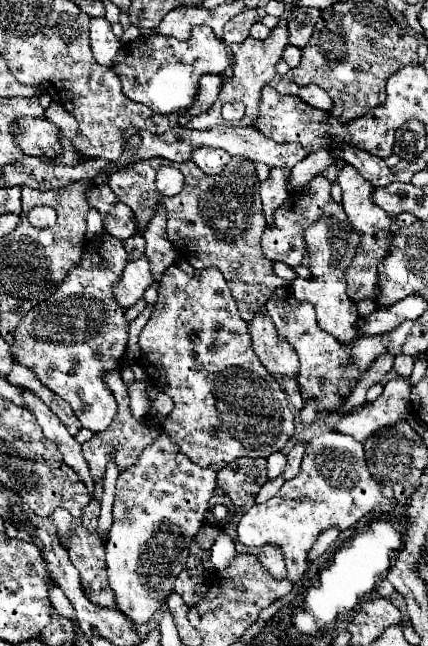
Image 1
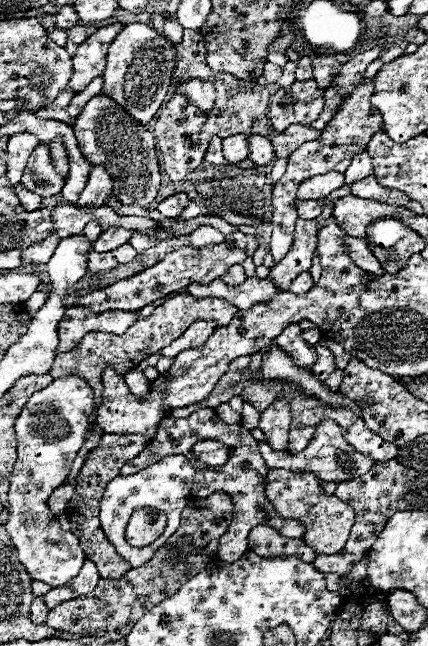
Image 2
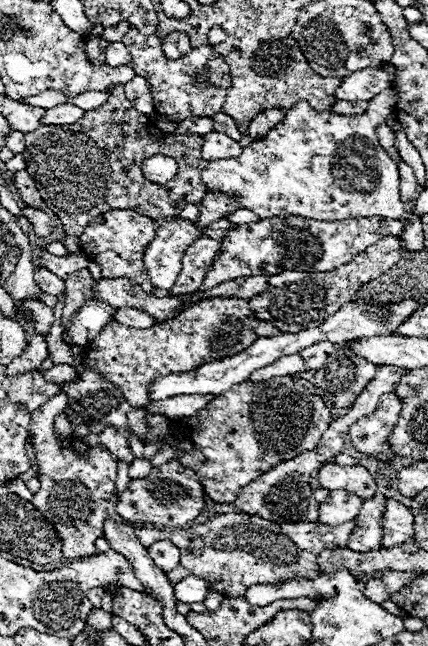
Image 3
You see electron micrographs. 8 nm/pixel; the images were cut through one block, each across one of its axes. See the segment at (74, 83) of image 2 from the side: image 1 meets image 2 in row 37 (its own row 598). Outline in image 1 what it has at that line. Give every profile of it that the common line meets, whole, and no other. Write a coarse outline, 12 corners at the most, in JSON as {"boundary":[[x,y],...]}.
{"boundary":[[54,512],[58,538],[78,568],[88,598],[116,608],[106,578],[100,530],[70,526],[72,514]]}

